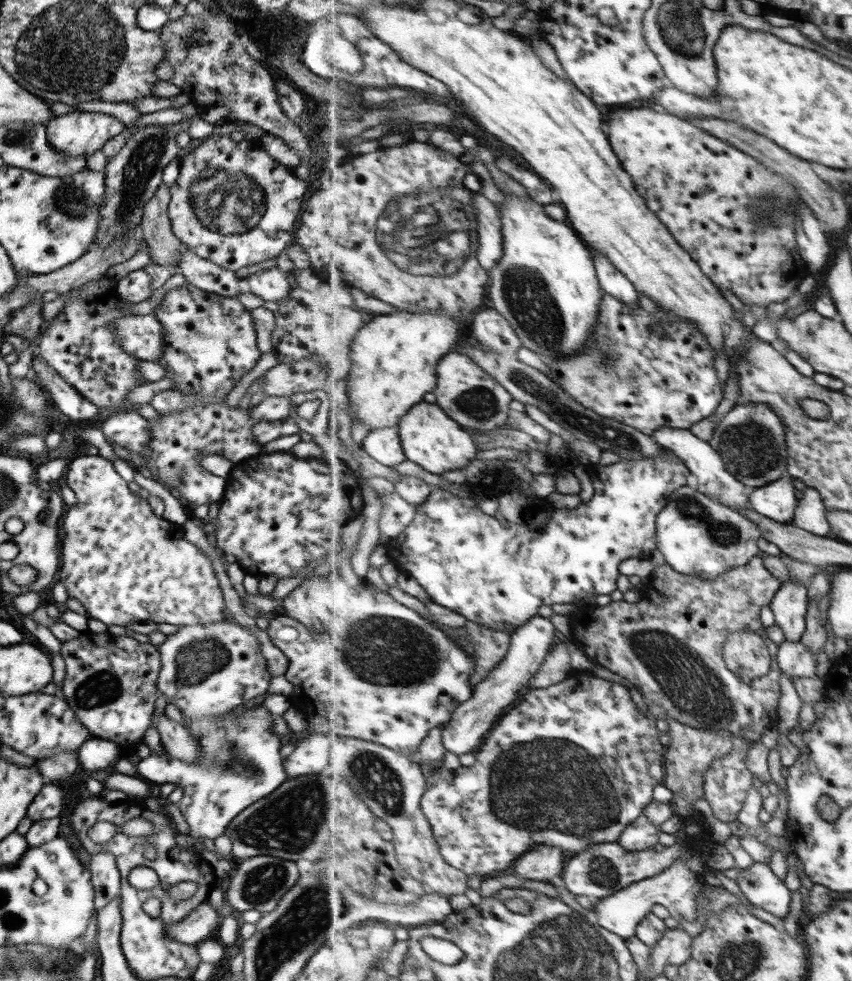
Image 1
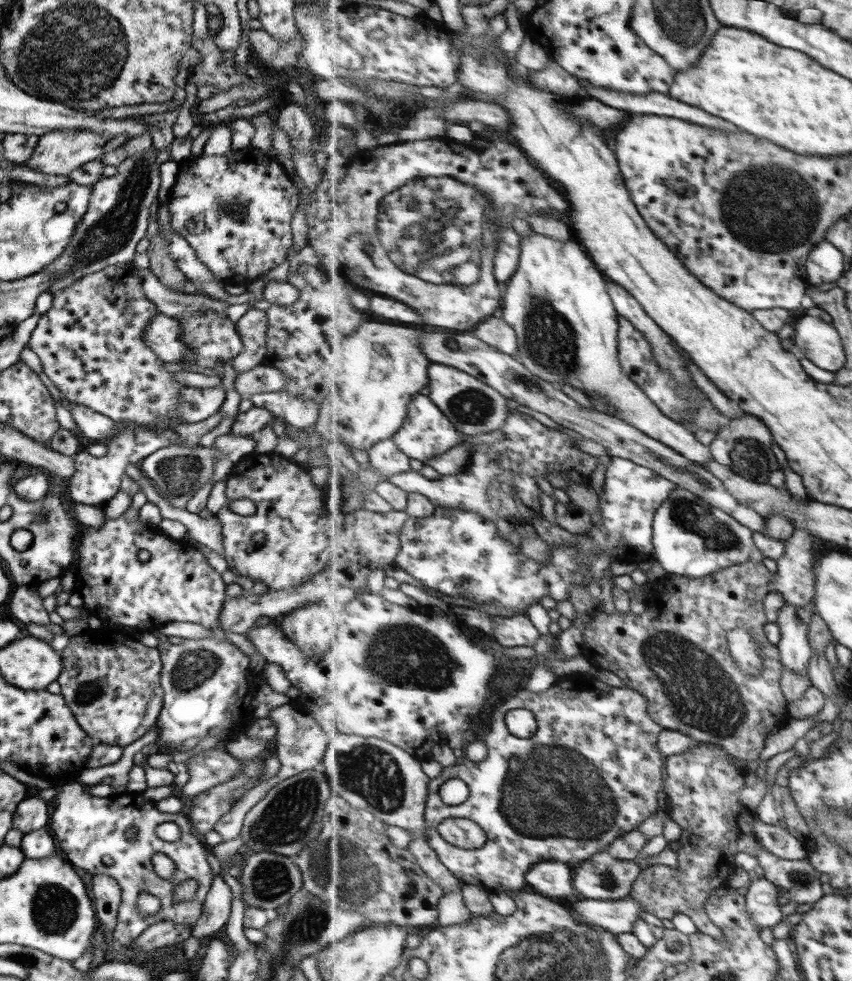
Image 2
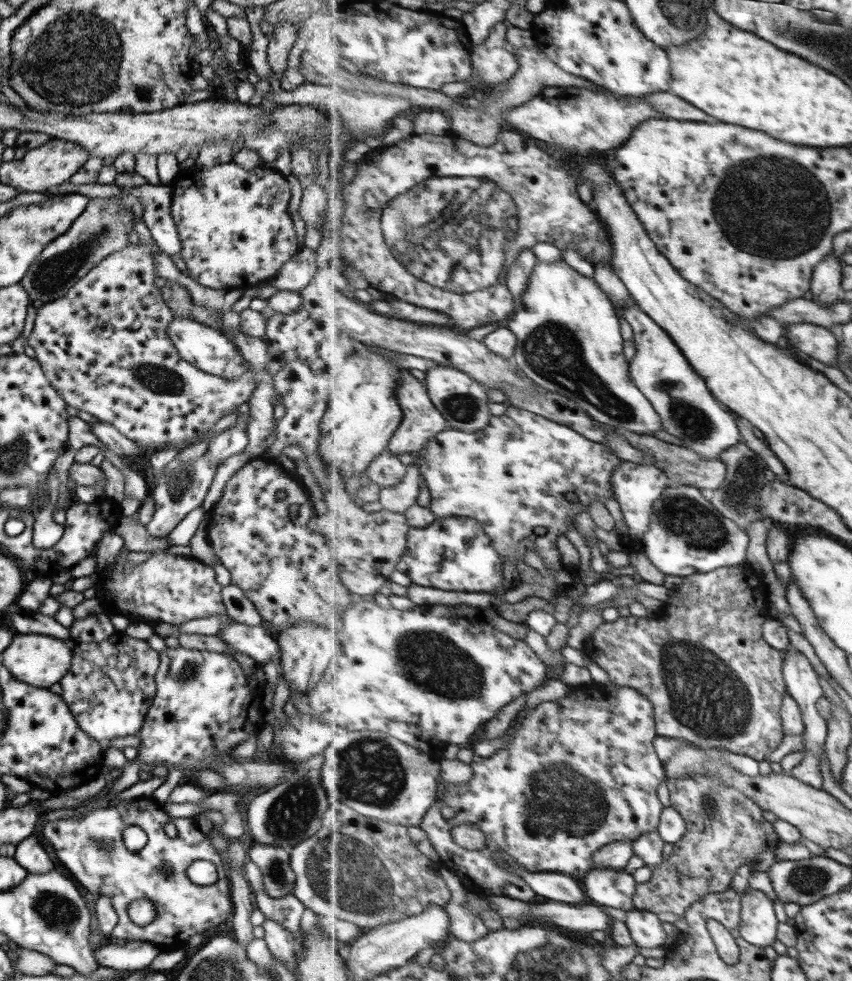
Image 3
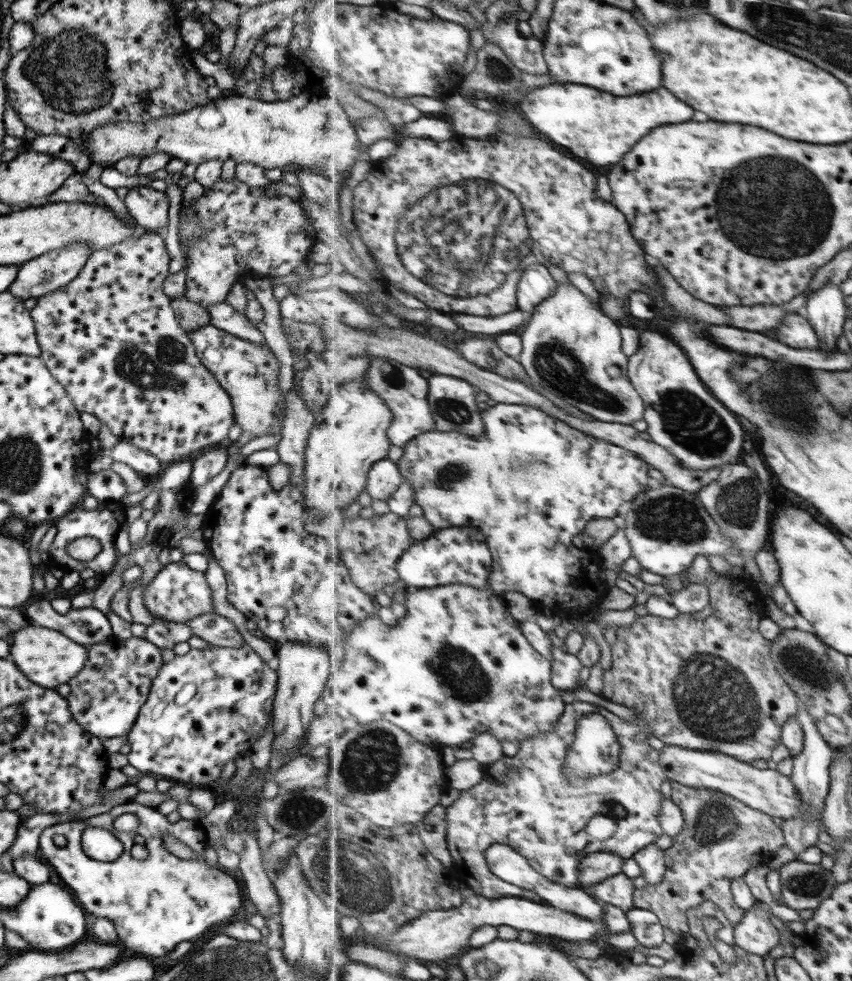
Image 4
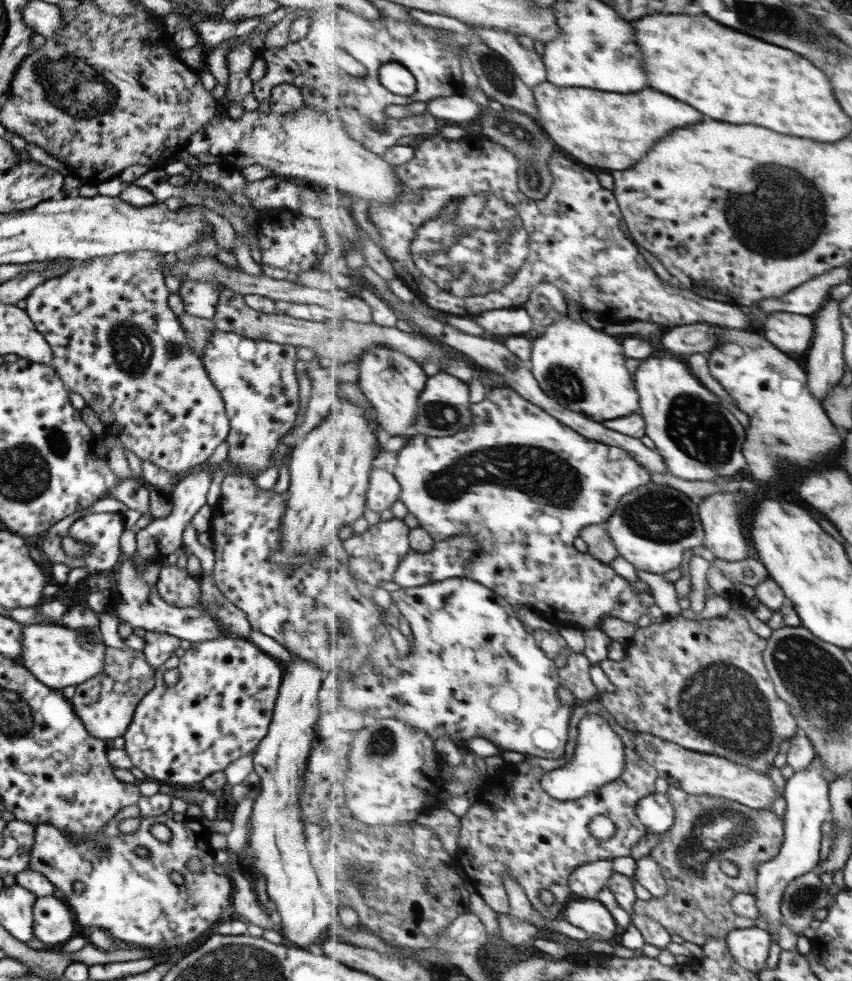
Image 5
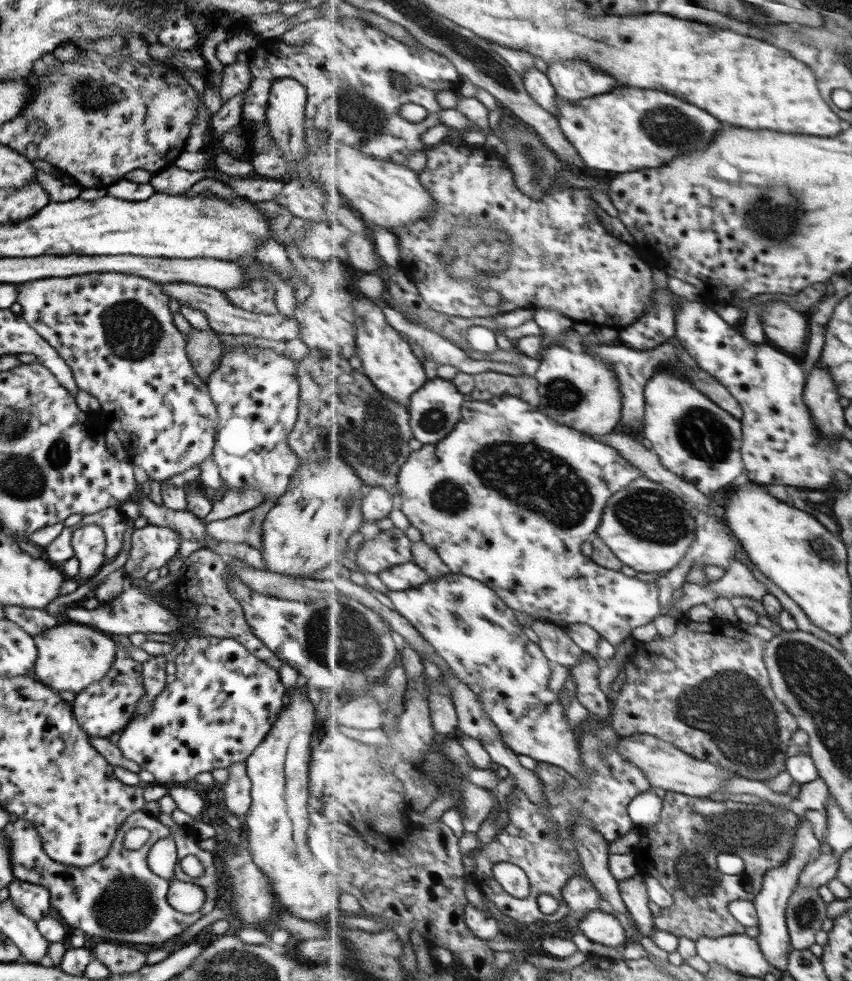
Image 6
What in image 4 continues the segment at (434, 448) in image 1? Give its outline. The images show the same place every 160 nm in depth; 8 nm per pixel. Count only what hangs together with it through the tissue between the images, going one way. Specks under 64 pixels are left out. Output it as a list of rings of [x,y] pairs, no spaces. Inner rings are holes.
[[[373,357],[366,374],[373,391],[389,404],[389,409],[395,415],[395,420],[388,430],[388,437],[393,445],[403,449],[408,442],[413,441],[420,434],[436,430],[437,422],[433,419],[432,404],[429,403],[428,398],[429,379],[423,378],[419,369],[405,366],[398,360],[388,357]]]

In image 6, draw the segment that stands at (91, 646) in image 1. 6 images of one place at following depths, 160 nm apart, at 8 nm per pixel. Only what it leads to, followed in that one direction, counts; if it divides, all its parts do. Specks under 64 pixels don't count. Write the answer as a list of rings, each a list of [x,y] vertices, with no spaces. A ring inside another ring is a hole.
[[[117,654],[112,665],[99,682],[93,682],[75,694],[70,702],[72,715],[88,736],[108,738],[113,732],[123,730],[133,718],[135,703],[143,694],[141,663]]]

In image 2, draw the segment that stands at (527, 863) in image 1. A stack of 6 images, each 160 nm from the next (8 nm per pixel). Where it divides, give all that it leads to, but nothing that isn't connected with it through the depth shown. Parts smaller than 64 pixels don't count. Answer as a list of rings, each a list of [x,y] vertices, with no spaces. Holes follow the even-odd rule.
[[[544,861],[534,865],[525,880],[541,894],[547,894],[553,898],[565,898],[573,894],[573,876],[571,866],[561,861]]]

